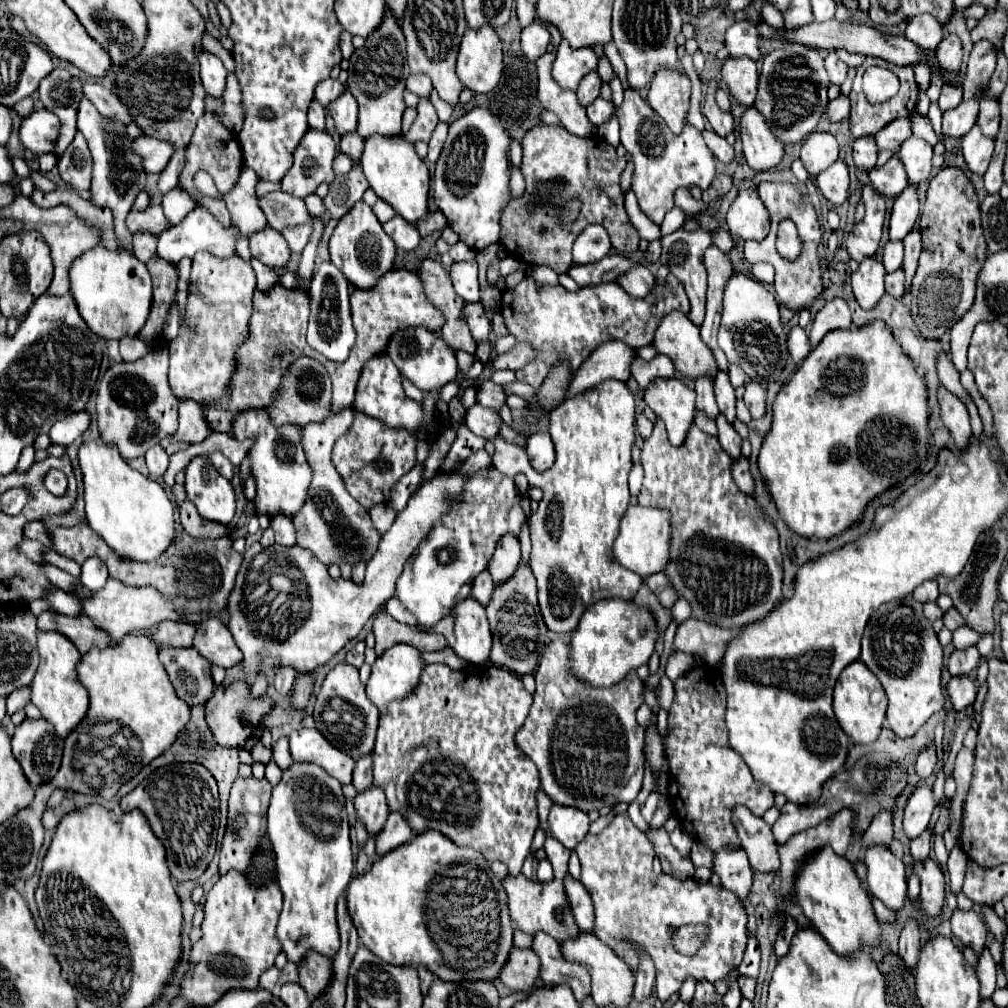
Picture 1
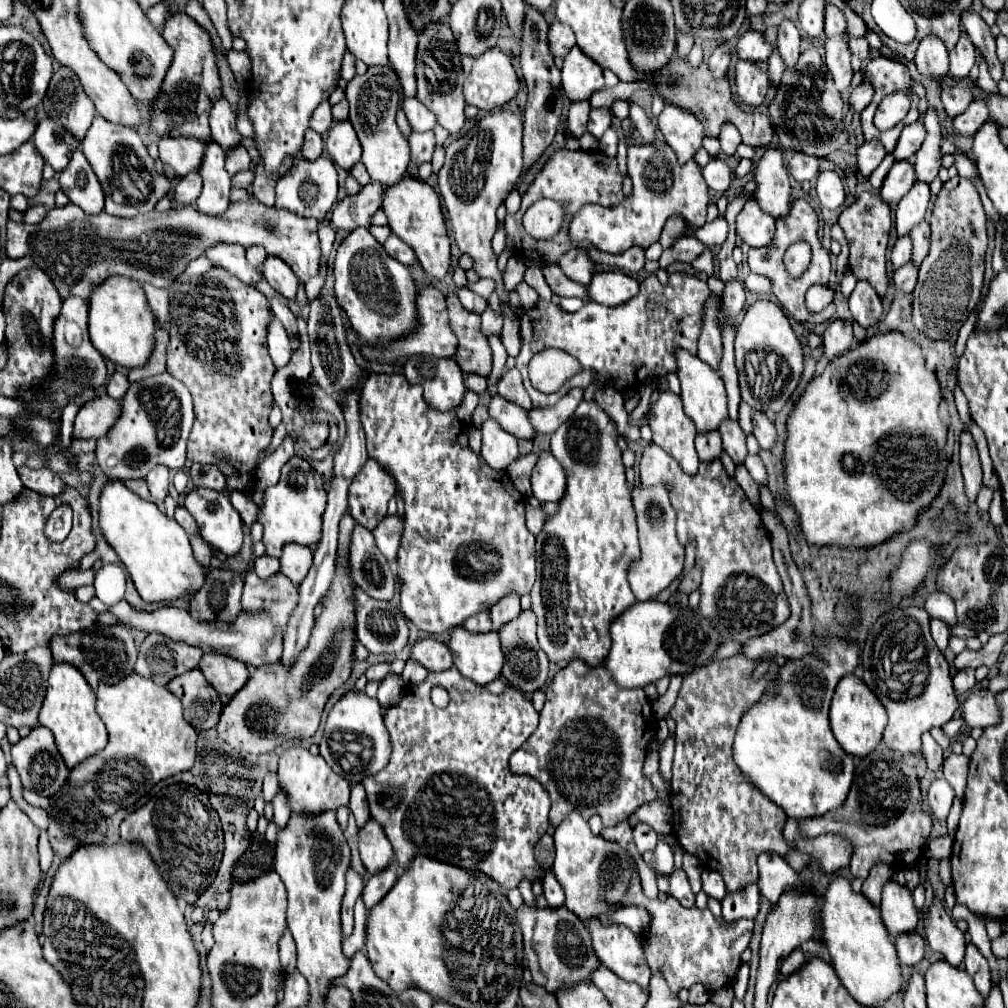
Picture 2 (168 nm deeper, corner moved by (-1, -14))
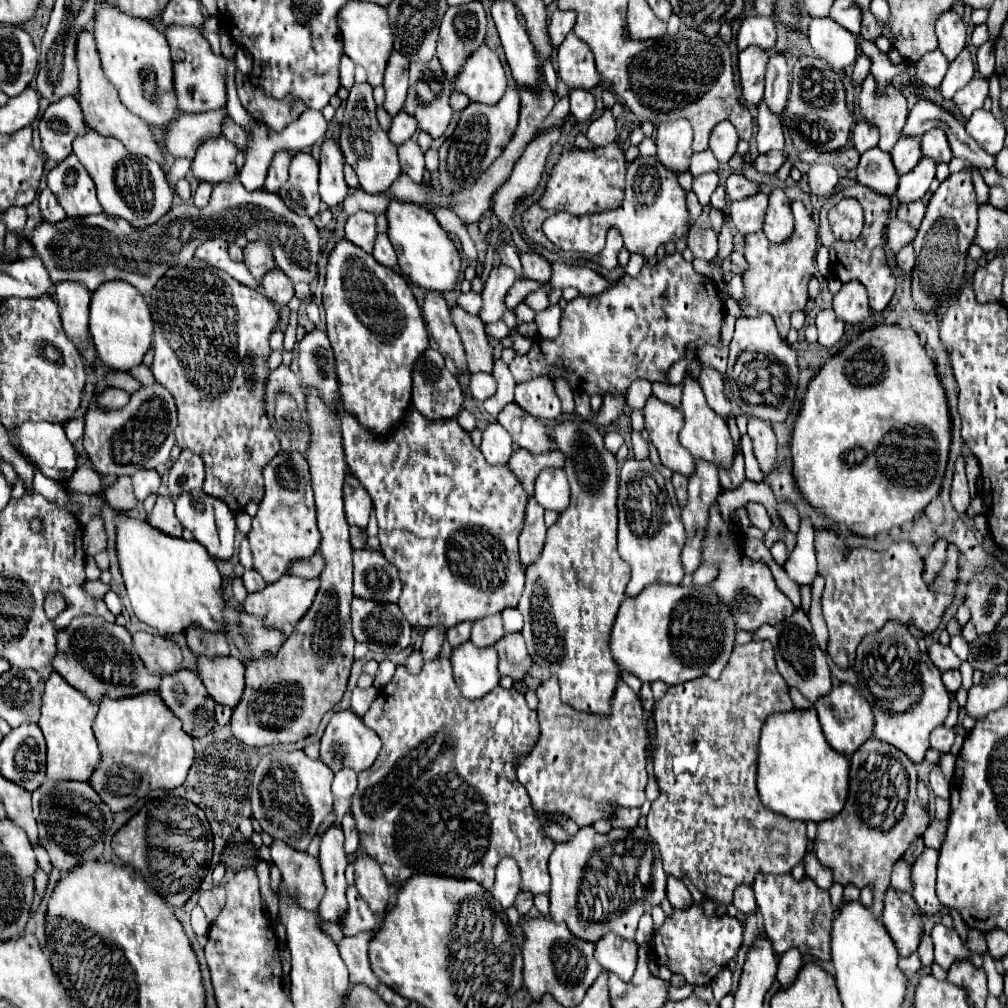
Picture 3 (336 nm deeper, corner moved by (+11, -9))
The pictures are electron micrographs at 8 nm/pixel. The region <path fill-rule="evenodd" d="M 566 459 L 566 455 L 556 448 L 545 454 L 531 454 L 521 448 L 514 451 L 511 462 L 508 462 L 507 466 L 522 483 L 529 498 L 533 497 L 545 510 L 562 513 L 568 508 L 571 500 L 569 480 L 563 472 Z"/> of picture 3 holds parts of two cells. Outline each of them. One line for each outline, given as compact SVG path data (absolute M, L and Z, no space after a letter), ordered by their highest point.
M521 448L514 451L511 462L507 466L512 469L518 481L529 498L534 497L535 483L542 470L547 467L563 469L566 462L566 455L558 449L554 449L545 454L531 454Z
M547 467L535 483L534 497L545 510L562 513L571 500L569 480L563 469Z

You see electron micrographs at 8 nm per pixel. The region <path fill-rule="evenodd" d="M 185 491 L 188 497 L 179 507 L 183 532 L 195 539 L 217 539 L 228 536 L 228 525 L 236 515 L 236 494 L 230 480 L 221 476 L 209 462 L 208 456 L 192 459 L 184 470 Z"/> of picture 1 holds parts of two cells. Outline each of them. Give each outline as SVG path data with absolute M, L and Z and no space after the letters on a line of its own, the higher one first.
M208 456L192 459L184 473L186 496L199 514L209 521L228 526L236 515L236 494L230 480L213 468Z
M188 498L181 503L179 516L183 532L195 539L217 539L228 536L227 526L205 519Z

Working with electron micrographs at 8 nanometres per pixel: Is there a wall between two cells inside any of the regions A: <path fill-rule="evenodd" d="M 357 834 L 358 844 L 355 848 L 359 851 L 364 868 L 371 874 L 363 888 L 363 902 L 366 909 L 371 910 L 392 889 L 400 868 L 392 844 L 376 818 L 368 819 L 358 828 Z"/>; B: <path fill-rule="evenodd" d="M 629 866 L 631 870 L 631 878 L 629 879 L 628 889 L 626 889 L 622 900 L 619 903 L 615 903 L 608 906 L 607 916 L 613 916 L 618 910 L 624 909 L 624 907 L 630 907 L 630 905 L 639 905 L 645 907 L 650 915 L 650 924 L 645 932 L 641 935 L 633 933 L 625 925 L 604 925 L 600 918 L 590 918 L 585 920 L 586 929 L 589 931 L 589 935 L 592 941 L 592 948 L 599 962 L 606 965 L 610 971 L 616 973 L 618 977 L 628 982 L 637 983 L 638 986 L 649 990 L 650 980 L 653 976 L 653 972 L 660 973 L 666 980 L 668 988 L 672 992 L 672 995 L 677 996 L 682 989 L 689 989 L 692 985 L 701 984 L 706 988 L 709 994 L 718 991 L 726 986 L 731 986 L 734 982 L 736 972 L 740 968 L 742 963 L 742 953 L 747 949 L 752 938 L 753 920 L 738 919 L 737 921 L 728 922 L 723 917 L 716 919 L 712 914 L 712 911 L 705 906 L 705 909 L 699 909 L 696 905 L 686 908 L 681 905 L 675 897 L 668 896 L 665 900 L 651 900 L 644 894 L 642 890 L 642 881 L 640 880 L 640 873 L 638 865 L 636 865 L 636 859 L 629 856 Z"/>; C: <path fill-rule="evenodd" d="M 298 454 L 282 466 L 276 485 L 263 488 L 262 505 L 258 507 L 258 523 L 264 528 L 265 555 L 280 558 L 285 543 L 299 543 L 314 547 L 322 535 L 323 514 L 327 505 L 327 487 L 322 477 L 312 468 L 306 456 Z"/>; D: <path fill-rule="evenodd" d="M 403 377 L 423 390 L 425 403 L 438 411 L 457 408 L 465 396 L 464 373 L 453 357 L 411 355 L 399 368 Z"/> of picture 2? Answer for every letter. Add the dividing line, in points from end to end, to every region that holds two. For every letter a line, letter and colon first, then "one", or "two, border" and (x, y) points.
A: two, border (394, 857), (378, 871), (374, 871), (371, 874)
B: two, border (640, 935), (640, 945), (644, 958), (652, 972)
C: one
D: one

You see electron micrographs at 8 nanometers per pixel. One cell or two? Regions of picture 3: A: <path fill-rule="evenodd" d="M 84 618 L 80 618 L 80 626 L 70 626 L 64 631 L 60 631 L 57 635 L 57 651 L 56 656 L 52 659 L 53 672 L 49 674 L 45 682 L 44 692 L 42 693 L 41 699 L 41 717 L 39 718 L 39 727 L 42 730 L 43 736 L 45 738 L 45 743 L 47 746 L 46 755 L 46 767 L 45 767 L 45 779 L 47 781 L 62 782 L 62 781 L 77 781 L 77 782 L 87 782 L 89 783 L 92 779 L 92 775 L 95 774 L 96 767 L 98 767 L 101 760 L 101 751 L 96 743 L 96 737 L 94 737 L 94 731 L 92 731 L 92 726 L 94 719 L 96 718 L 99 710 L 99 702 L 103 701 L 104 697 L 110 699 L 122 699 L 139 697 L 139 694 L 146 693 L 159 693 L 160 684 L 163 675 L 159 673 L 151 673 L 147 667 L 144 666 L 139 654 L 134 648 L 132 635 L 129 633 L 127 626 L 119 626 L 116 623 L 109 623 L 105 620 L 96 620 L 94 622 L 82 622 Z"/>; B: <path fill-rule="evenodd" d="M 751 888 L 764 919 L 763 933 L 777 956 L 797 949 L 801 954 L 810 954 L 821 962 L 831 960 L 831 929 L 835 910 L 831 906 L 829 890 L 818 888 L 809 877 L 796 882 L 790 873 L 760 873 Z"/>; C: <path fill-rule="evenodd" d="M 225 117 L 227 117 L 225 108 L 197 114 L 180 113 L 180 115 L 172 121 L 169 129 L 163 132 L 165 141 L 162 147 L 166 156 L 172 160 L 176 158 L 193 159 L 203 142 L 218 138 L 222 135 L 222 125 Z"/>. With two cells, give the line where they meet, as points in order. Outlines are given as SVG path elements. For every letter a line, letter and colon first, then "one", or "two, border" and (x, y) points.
A: two, border (53, 671), (57, 671), (72, 686), (98, 704)
B: one
C: one

